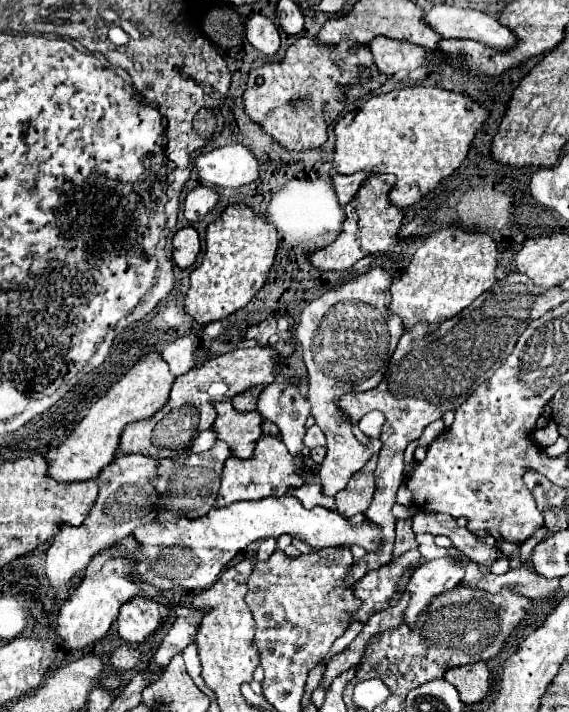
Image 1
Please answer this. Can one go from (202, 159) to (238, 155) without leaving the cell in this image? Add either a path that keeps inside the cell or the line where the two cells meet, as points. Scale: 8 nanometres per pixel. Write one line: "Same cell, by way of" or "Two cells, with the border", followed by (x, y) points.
Same cell, by way of (220, 162)

